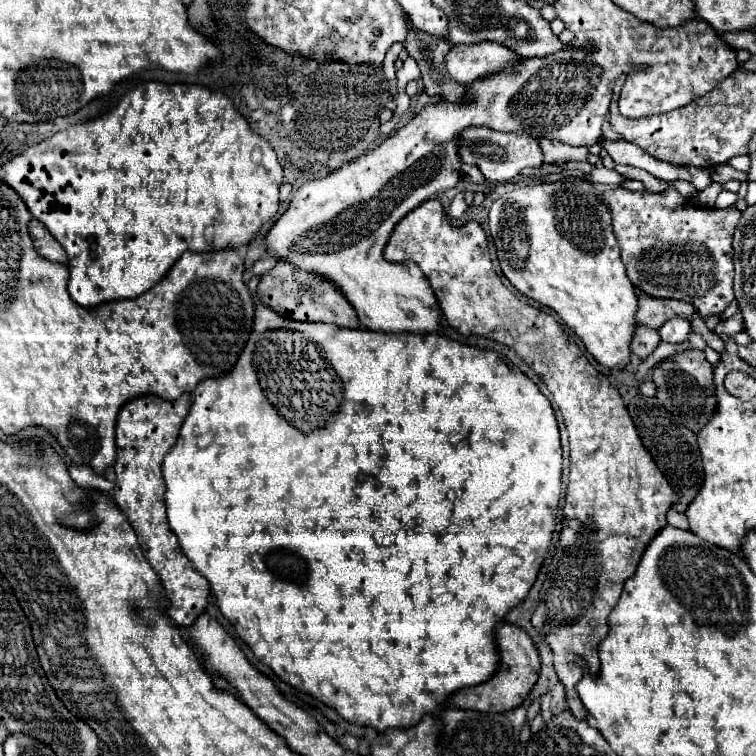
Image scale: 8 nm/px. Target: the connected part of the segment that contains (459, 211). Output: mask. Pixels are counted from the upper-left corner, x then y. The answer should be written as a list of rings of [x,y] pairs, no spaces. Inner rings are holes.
[[[460,192],[460,194],[456,194],[454,200],[452,200],[452,204],[450,204],[450,208],[448,208],[448,216],[450,216],[450,218],[460,218],[466,208],[468,208],[468,206],[466,206],[466,202],[464,202],[464,194]]]

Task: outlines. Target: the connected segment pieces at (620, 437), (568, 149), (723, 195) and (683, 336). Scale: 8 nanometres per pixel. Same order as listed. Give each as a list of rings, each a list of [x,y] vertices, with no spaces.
[[[438,200],[422,202],[418,208],[408,212],[402,222],[396,224],[388,246],[384,248],[384,258],[390,262],[406,262],[414,260],[424,276],[428,278],[442,312],[448,324],[464,336],[486,336],[500,344],[510,346],[528,366],[534,368],[536,374],[544,378],[546,388],[552,392],[558,410],[566,422],[566,430],[570,436],[570,484],[564,504],[564,528],[560,532],[560,542],[552,558],[548,558],[542,566],[540,578],[544,578],[544,586],[540,592],[540,604],[532,614],[532,626],[546,638],[554,654],[554,668],[560,682],[566,688],[566,700],[570,712],[578,720],[586,720],[586,710],[576,694],[576,682],[582,678],[584,668],[576,664],[576,658],[582,658],[588,666],[586,672],[600,672],[598,644],[608,634],[606,618],[616,606],[622,586],[632,574],[648,546],[648,542],[664,528],[666,512],[678,502],[676,492],[668,484],[666,476],[660,472],[644,444],[640,442],[638,430],[628,416],[628,410],[618,394],[618,390],[604,378],[584,356],[576,342],[562,330],[562,326],[542,310],[524,304],[514,292],[510,292],[500,276],[494,272],[492,260],[486,248],[486,234],[480,224],[468,222],[462,228],[452,228],[446,220],[444,206]]]
[[[542,138],[538,142],[540,142],[540,150],[544,154],[544,164],[554,164],[558,160],[568,160],[568,162],[580,160],[580,162],[584,162],[588,156],[588,148],[574,148],[574,146],[560,144],[560,142],[548,140],[548,138]]]
[[[722,190],[716,198],[716,208],[730,208],[734,206],[734,202],[738,200],[738,196],[734,192],[728,192],[728,190]]]
[[[672,318],[668,320],[660,330],[660,338],[664,342],[670,342],[670,344],[682,344],[688,340],[690,336],[690,322],[686,322],[684,318]]]

